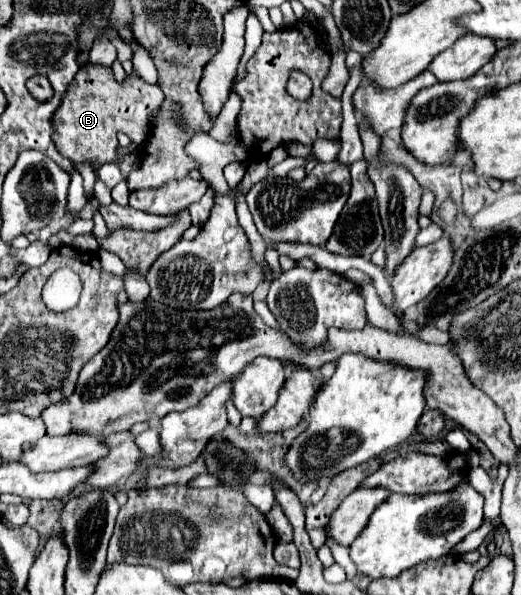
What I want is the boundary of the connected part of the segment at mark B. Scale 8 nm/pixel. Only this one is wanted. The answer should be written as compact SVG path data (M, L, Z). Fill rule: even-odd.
M81 66L77 76L67 88L67 94L53 116L55 126L67 126L63 154L69 156L77 164L89 162L93 170L99 170L103 164L117 164L123 178L127 180L129 174L141 168L139 156L133 154L119 154L117 134L125 132L133 142L143 142L149 134L147 116L153 108L157 108L165 100L165 94L159 86L143 82L139 76L129 76L123 84L113 78L111 68L103 66Z

